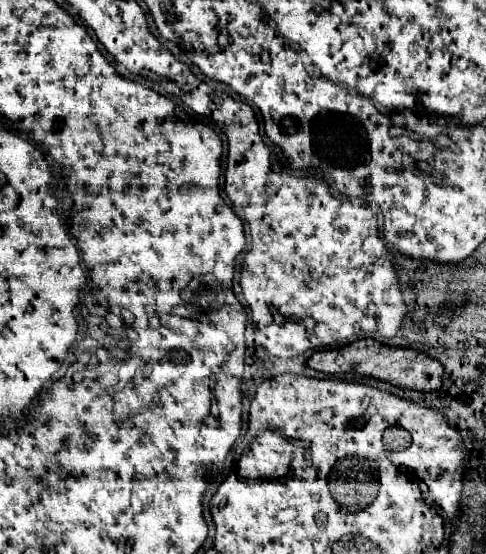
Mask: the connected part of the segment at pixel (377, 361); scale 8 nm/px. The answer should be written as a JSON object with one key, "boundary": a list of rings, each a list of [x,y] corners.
{"boundary":[[[356,340],[344,348],[338,350],[328,350],[328,352],[316,352],[310,360],[308,366],[326,374],[340,374],[340,372],[358,372],[366,376],[374,376],[378,380],[392,382],[396,386],[412,388],[412,390],[438,390],[442,388],[442,376],[444,376],[444,366],[430,358],[424,352],[408,350],[408,348],[392,348],[386,346],[378,340]]]}

